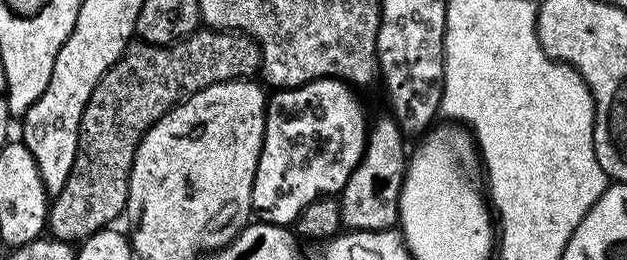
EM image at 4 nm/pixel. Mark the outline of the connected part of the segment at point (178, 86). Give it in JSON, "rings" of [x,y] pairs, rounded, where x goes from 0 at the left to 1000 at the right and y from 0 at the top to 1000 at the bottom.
{"rings":[[[319,108],[274,177],[246,177],[236,162],[211,158],[201,200],[164,281],[155,338],[148,338],[148,369],[142,369],[142,400],[136,400],[123,523],[123,600],[116,615],[110,692],[104,692],[104,723],[86,750],[85,788],[78,808],[80,896],[96,931],[120,938],[159,877],[175,873],[182,858],[177,850],[201,812],[212,600],[234,496],[257,462],[257,446],[268,438],[278,408],[321,354],[321,338],[380,300],[405,304],[415,281],[418,246],[419,219],[407,150],[396,131],[367,115]]]}

